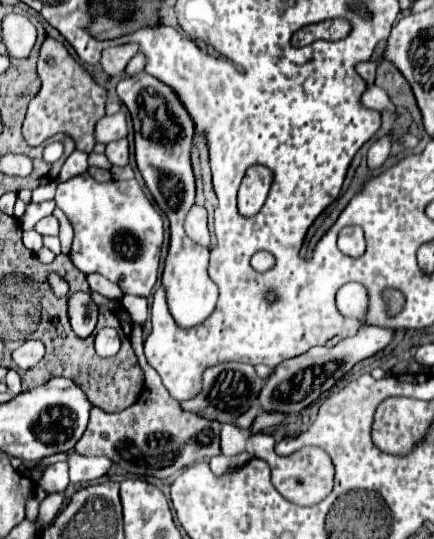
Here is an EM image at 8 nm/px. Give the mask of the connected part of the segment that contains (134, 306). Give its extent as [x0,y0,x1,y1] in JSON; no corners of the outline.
[122,295,148,325]

